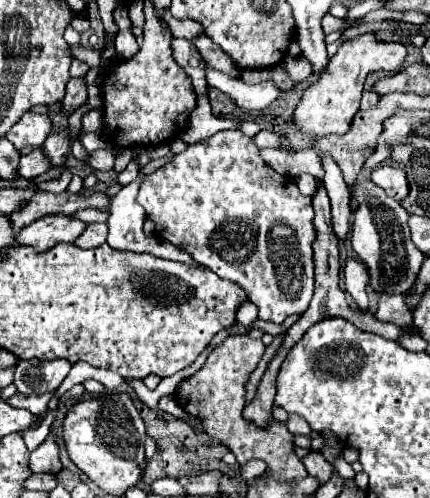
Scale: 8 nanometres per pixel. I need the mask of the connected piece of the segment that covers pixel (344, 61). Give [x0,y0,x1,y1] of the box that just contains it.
[293,34,407,138]

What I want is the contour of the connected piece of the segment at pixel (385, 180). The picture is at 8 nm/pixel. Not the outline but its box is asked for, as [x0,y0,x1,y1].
[371,166,407,202]

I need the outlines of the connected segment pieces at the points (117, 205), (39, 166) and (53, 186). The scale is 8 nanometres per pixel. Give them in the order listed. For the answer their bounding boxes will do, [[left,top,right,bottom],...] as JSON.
[[107,176,199,266],[19,148,51,180],[39,170,71,194]]

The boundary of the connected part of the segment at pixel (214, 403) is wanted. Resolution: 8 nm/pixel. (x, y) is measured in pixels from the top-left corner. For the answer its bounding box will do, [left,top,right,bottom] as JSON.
[175,334,307,482]

